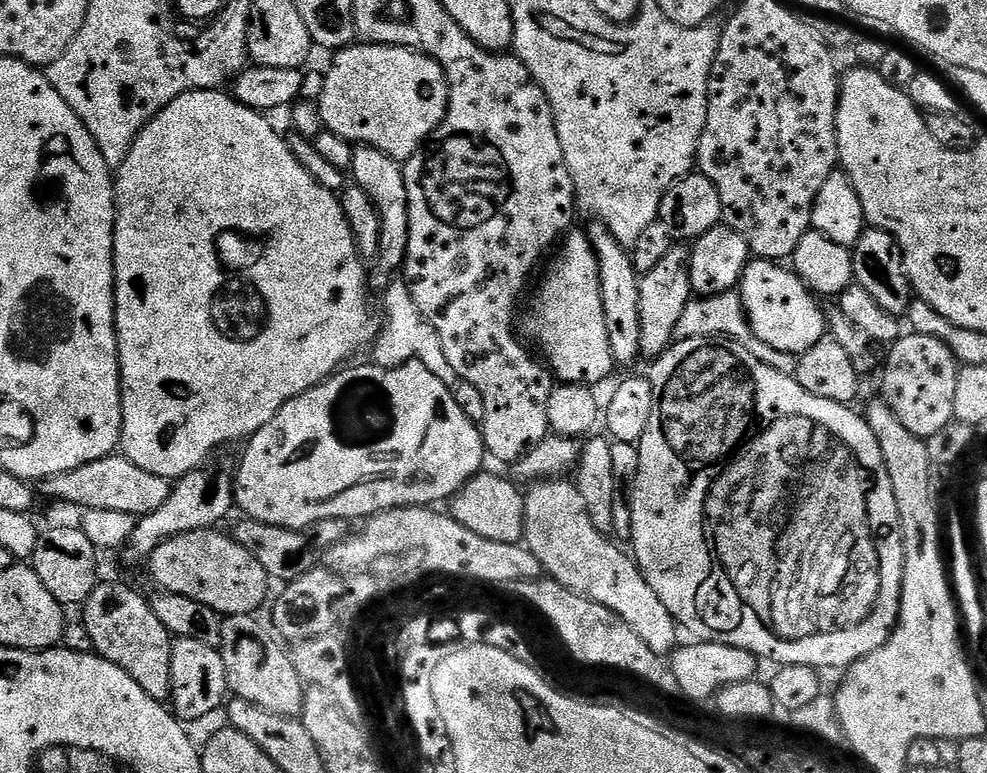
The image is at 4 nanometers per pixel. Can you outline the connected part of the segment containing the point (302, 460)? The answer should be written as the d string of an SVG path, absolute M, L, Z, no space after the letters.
M368 362L361 368L352 368L349 372L337 371L336 375L325 380L317 388L302 393L286 404L280 413L274 417L262 430L247 441L248 449L240 460L240 469L234 472L236 481L236 504L249 520L257 520L260 524L268 524L271 528L285 530L305 530L319 526L326 520L342 520L351 522L361 516L367 518L378 512L385 512L391 508L414 508L417 506L436 506L439 500L447 501L456 495L473 476L485 467L486 449L484 433L466 414L462 406L458 406L453 389L441 382L437 376L430 374L426 366L415 362L404 364L401 368L378 368L375 363Z

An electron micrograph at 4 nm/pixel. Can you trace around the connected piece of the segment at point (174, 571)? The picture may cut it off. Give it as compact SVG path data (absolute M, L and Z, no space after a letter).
M220 530L175 536L152 552L150 563L152 576L163 591L202 602L224 618L259 613L268 596L268 571L237 540L223 536Z

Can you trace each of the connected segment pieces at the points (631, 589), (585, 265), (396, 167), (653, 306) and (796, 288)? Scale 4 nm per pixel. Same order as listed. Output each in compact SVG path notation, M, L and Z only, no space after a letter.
M552 478L547 482L540 482L535 485L536 488L532 493L527 493L524 502L524 534L526 537L526 546L538 558L541 569L551 579L557 580L564 588L571 592L577 592L580 596L590 598L618 614L654 654L668 658L676 651L678 641L676 641L676 632L678 625L676 619L662 606L662 598L654 594L650 582L640 573L639 566L636 565L635 559L627 551L624 552L616 544L608 541L609 537L600 532L594 526L594 522L588 513L586 502L582 502L582 494L577 490L575 483L566 482L564 478Z
M583 231L569 233L563 244L536 292L528 316L525 320L523 317L522 328L542 348L547 365L559 381L597 386L616 368L606 329L597 256Z
M354 147L354 162L350 169L355 187L366 190L370 202L380 211L380 272L388 276L391 272L399 273L404 267L404 257L408 254L408 235L410 218L408 217L408 191L401 161L382 154L377 148Z
M673 246L655 267L643 273L640 282L640 321L642 322L640 350L645 357L663 356L677 339L678 322L686 315L694 299L690 282L691 258L691 247Z
M753 259L746 266L738 291L751 335L756 335L773 353L786 352L789 357L799 358L825 339L825 309L820 309L821 301L791 267L774 260Z

